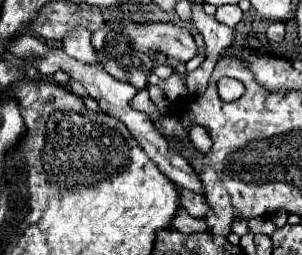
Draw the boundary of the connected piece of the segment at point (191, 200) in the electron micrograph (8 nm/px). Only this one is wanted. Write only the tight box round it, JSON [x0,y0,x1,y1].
[182,189,210,219]

